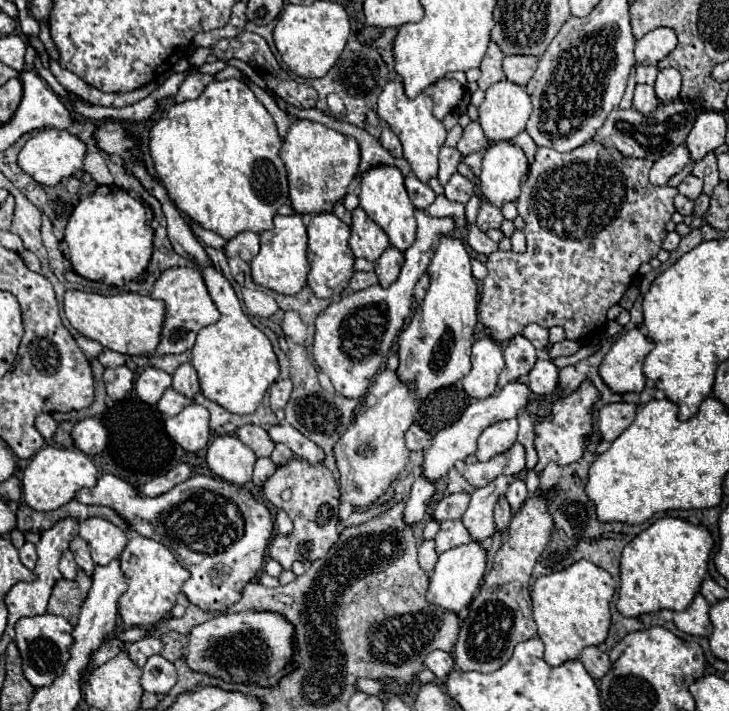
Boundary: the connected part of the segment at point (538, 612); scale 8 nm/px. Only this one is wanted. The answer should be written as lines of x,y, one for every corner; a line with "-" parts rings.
578,560
566,570
540,576
532,584
532,616
538,626
538,638
544,642
546,664
560,666
576,660
586,646
600,646
606,640
614,590
614,578
588,560

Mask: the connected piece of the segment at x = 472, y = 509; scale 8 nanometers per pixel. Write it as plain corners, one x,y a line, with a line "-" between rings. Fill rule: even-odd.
502,476
496,478
494,482
490,482
488,486
478,488
472,498
470,498
470,506
462,516
462,524
466,526
470,540
482,544
486,542
494,532
496,532
496,524
492,518
492,508
498,496
506,494
508,484
514,480
514,476

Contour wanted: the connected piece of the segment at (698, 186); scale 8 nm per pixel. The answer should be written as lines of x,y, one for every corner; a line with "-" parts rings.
686,176
680,186
678,186
678,192
690,200
696,200
700,194
702,194
702,180
696,178
696,176

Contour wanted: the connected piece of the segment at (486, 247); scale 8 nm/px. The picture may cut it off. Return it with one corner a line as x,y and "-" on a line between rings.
472,224
472,226
468,228
468,244
470,244
470,248
474,248
476,252
486,254
486,256
498,250
498,244
492,242
484,232
480,232
476,224

